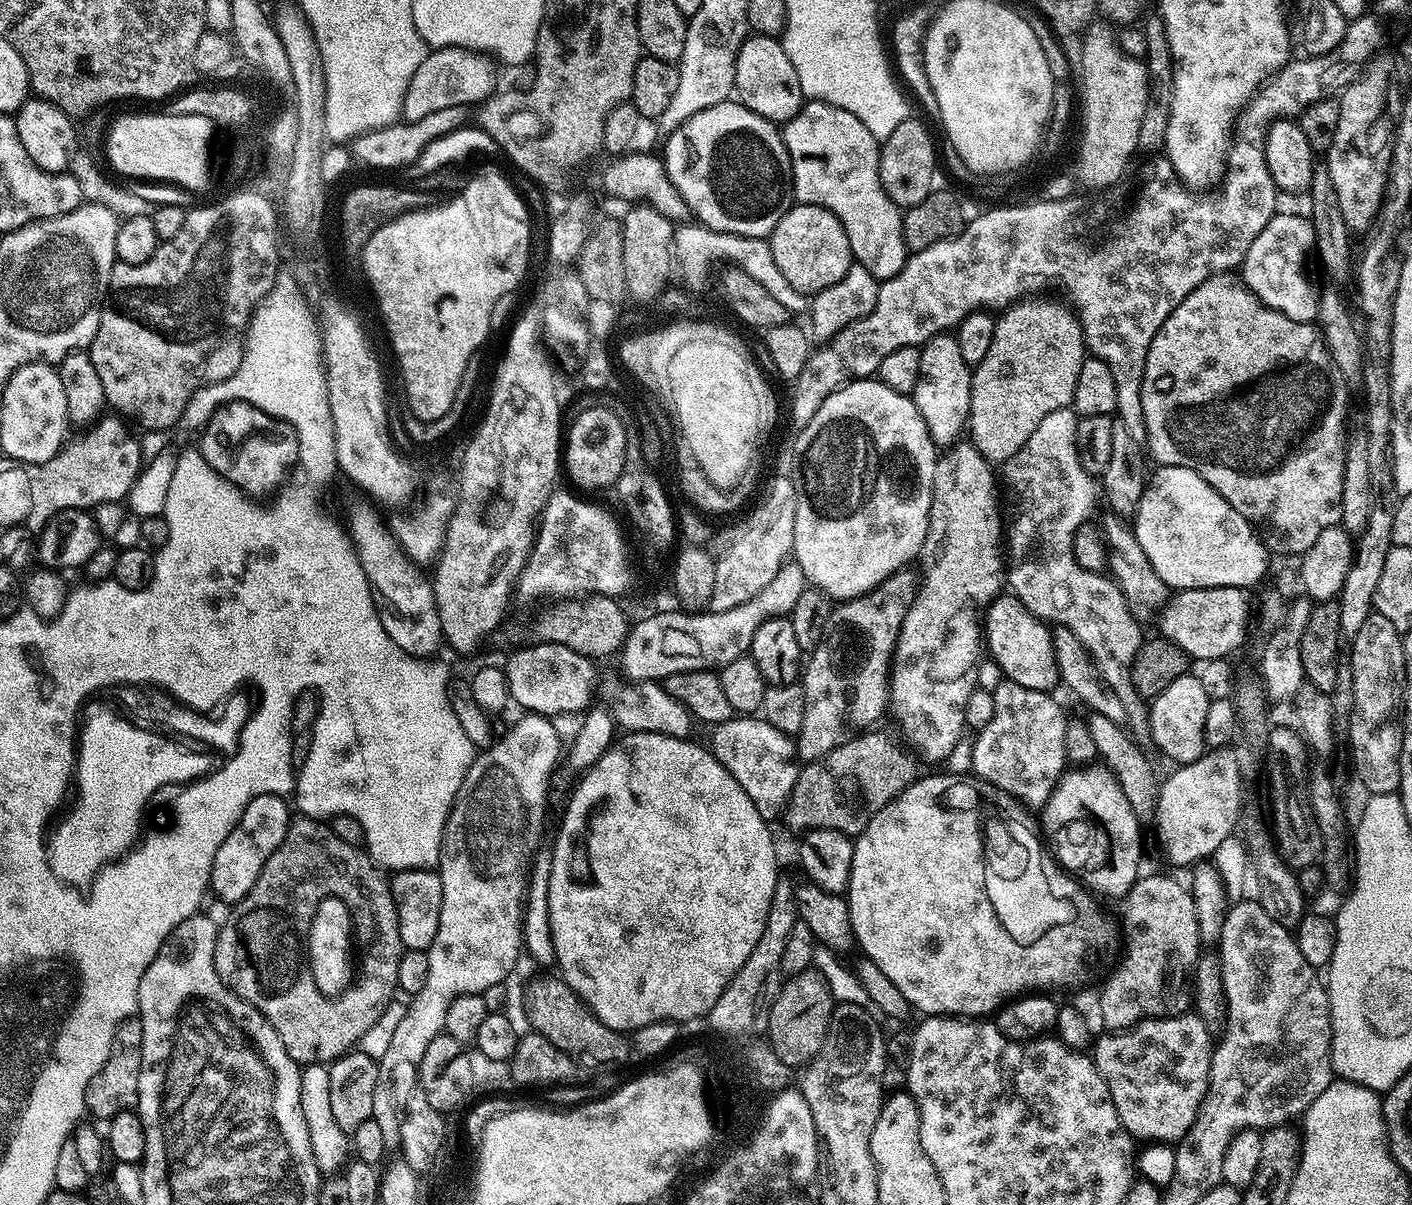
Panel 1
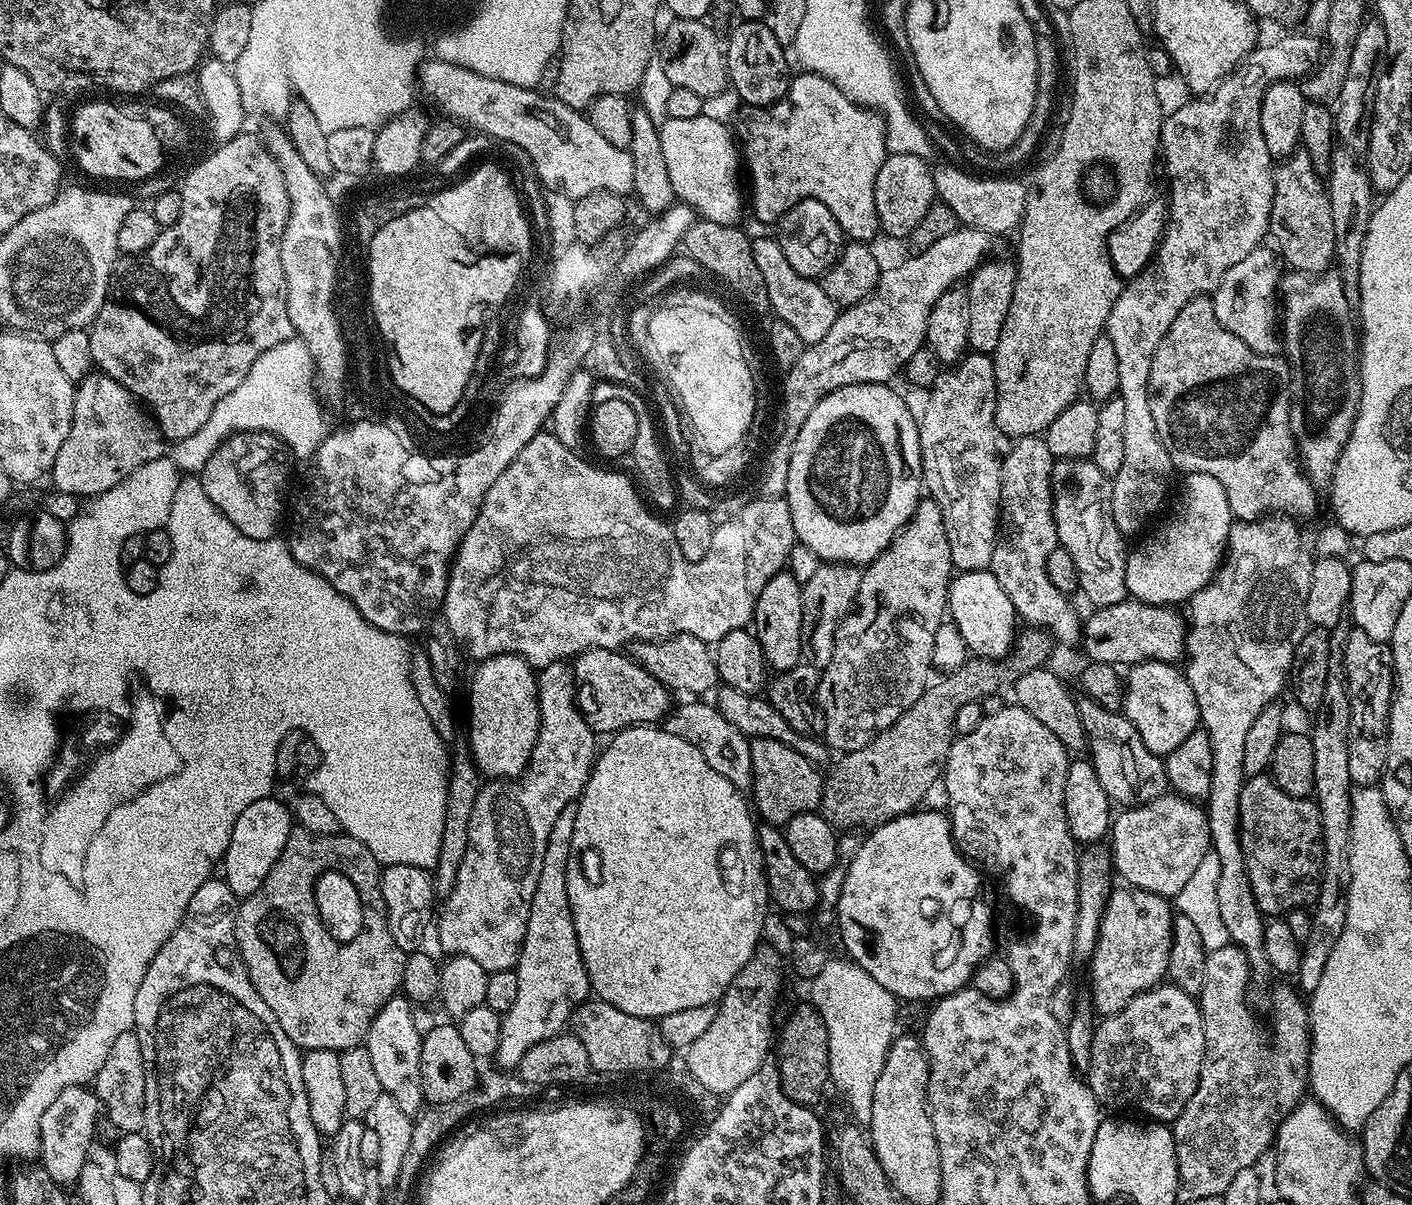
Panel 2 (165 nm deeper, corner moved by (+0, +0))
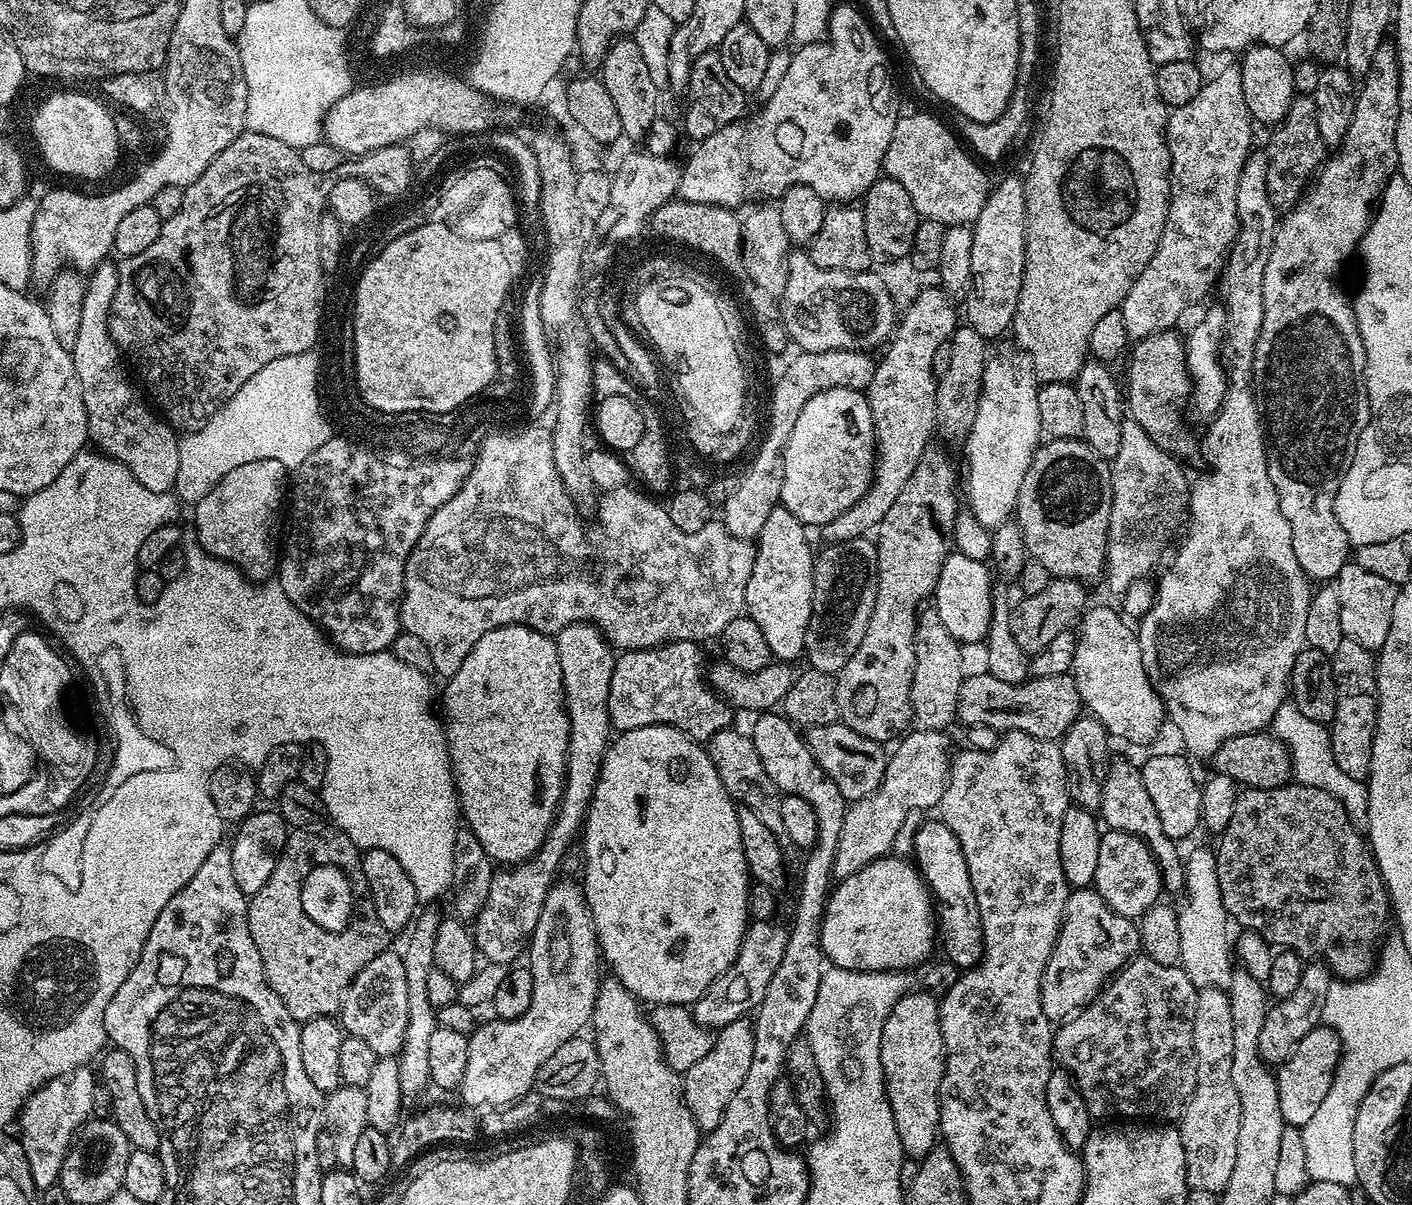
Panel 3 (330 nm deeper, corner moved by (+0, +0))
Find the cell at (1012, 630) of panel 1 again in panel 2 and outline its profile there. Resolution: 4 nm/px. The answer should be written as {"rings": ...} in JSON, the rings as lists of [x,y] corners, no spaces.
{"rings":[[[990,570],[961,572],[948,585],[947,615],[962,634],[972,656],[985,656],[987,660],[1003,660],[1016,640],[1018,617],[1014,602],[1006,598],[1006,590],[998,586],[998,578]]]}

